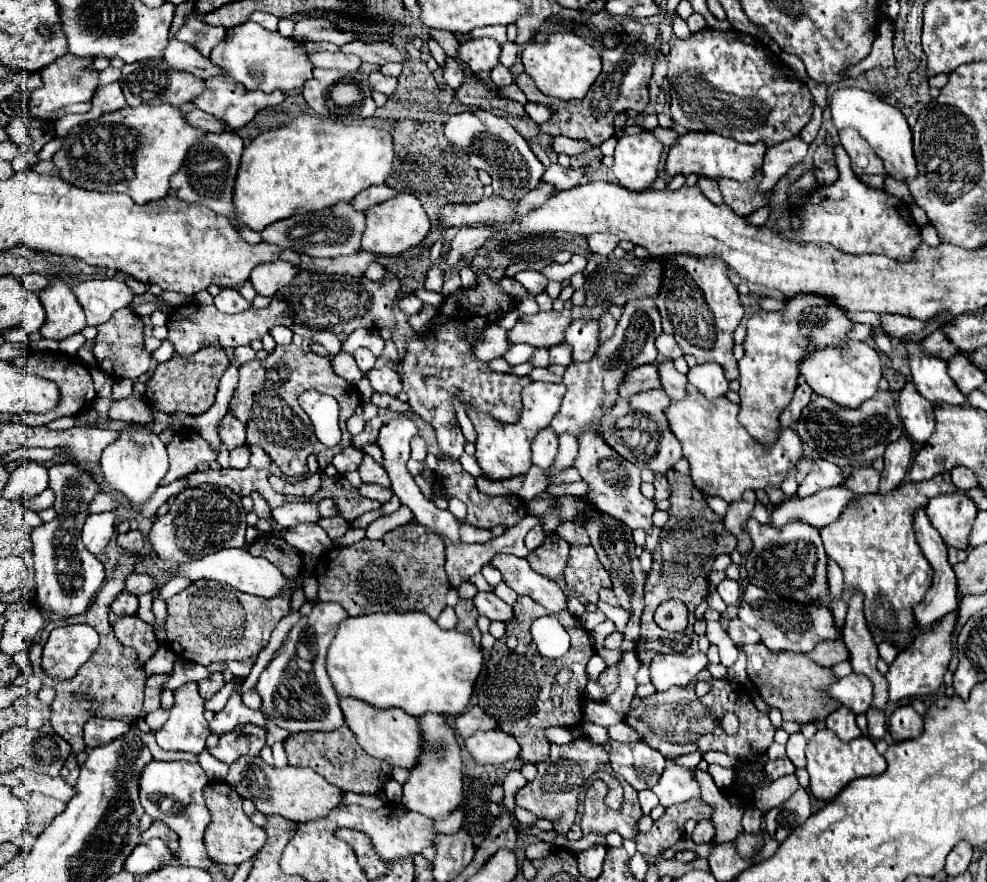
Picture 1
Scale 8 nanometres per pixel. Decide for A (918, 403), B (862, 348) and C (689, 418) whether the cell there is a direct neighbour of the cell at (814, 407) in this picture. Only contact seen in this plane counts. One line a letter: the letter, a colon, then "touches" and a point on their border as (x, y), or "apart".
A: touches (898, 414)
B: touches (843, 405)
C: touches (800, 439)

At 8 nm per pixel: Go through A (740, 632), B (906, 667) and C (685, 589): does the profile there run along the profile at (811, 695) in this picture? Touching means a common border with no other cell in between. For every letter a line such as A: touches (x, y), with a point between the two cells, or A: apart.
A: touches (747, 643)
B: apart
C: apart

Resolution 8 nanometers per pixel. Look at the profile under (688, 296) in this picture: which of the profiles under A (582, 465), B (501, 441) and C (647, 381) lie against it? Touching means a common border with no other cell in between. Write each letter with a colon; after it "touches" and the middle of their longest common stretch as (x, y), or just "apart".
A: touches (659, 313)
B: apart
C: apart

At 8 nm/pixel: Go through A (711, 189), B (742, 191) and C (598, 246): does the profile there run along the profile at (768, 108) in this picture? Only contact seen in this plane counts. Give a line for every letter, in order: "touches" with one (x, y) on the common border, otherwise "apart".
A: apart
B: apart
C: apart

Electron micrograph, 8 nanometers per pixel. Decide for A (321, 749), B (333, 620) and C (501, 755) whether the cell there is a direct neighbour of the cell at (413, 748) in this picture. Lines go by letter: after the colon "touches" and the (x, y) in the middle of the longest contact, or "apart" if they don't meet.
A: touches (364, 749)
B: touches (342, 711)
C: apart

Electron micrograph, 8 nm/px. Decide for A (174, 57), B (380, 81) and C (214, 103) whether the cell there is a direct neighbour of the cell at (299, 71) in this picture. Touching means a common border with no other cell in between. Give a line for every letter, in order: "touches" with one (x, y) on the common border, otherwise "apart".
A: touches (215, 65)
B: apart
C: touches (253, 89)

